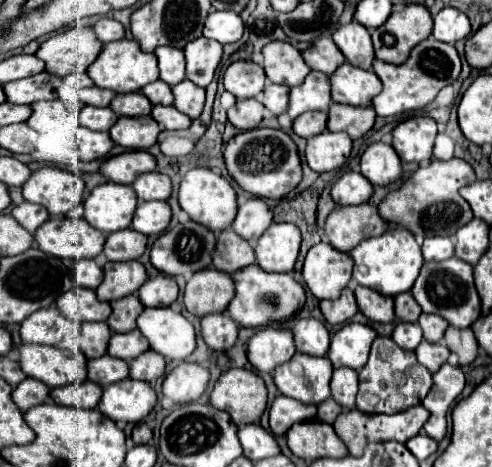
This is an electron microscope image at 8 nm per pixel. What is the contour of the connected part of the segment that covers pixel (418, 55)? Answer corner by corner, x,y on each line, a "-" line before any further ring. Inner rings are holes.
434,36
422,40
418,46
412,48
410,58
400,64
388,64
382,60
374,60
374,72
382,80
384,88
378,96
374,96
374,110
378,116
394,116
402,112
412,112
412,110
422,110
426,104
430,104
436,94
452,84
458,74
460,74
460,56
452,44
444,44
436,40

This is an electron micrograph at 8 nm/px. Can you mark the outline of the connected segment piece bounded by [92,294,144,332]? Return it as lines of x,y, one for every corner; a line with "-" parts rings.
130,294
126,298
114,300
112,304
112,314
106,320
92,320
92,322
106,322
114,332
130,332
136,328
136,318
144,310
142,302
138,300
136,294

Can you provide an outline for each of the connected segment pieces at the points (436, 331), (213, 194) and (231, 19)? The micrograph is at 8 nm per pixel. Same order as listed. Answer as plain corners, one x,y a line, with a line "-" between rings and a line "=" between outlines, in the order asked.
422,314
420,320
418,320
418,324
424,330
424,340
428,340
432,344
442,342
444,332
448,328
448,322
442,320
442,316
438,316
438,314
=
194,168
190,170
184,180
180,182
180,192
178,192
178,200
182,210
196,220
198,224
204,224
206,228
214,230
224,230
230,228
230,224
236,218
236,192
230,186
230,182
218,174
214,174
208,168
=
212,10
204,24
204,36
220,44
238,42
242,38
242,32
244,32
242,18
236,12
228,12
228,10
224,12

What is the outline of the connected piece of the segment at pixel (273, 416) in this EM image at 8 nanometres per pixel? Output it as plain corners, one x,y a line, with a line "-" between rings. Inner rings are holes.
276,396
270,408
270,428
276,436
282,436
288,432
288,428
296,422
306,422
316,416
316,406
302,404
288,396

